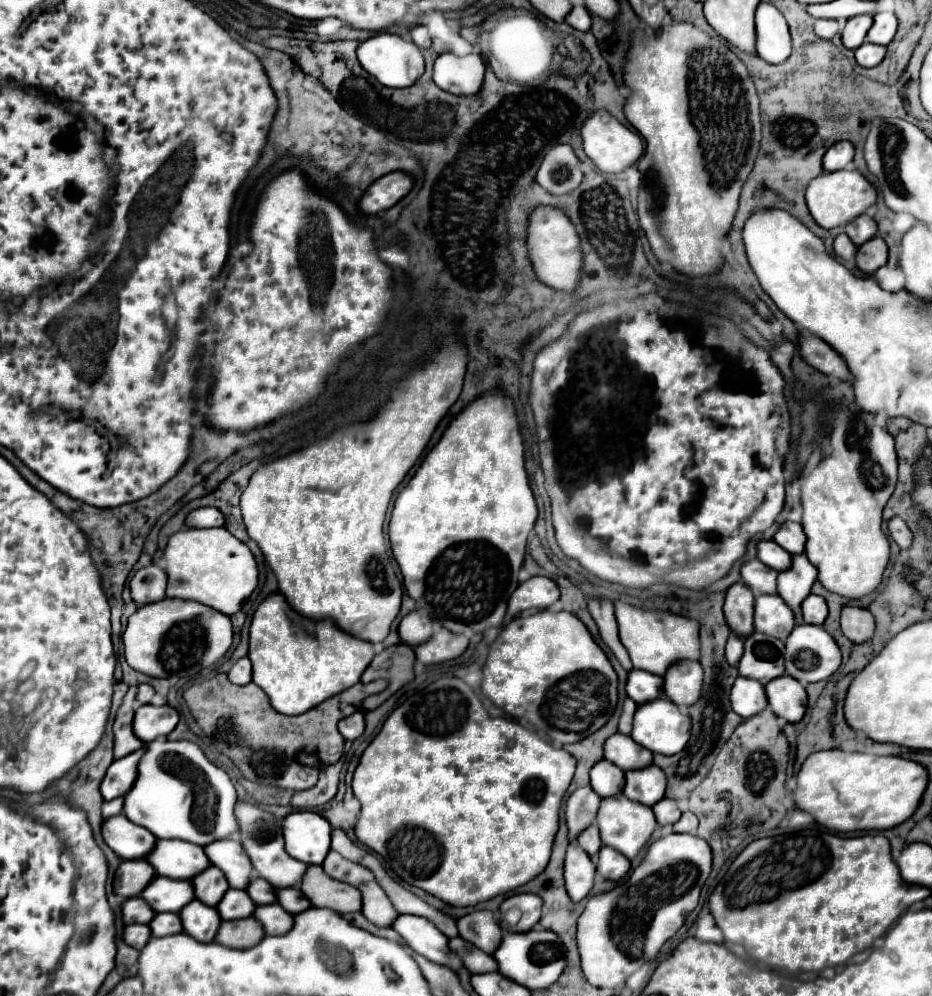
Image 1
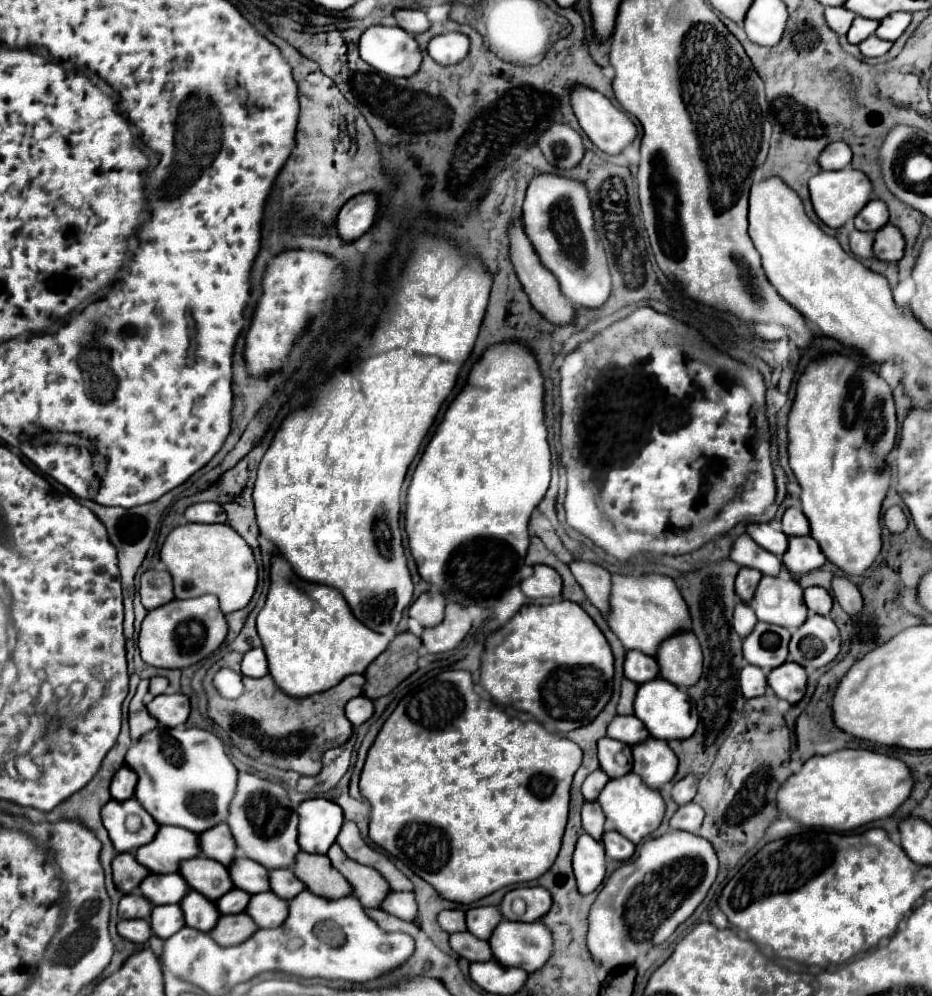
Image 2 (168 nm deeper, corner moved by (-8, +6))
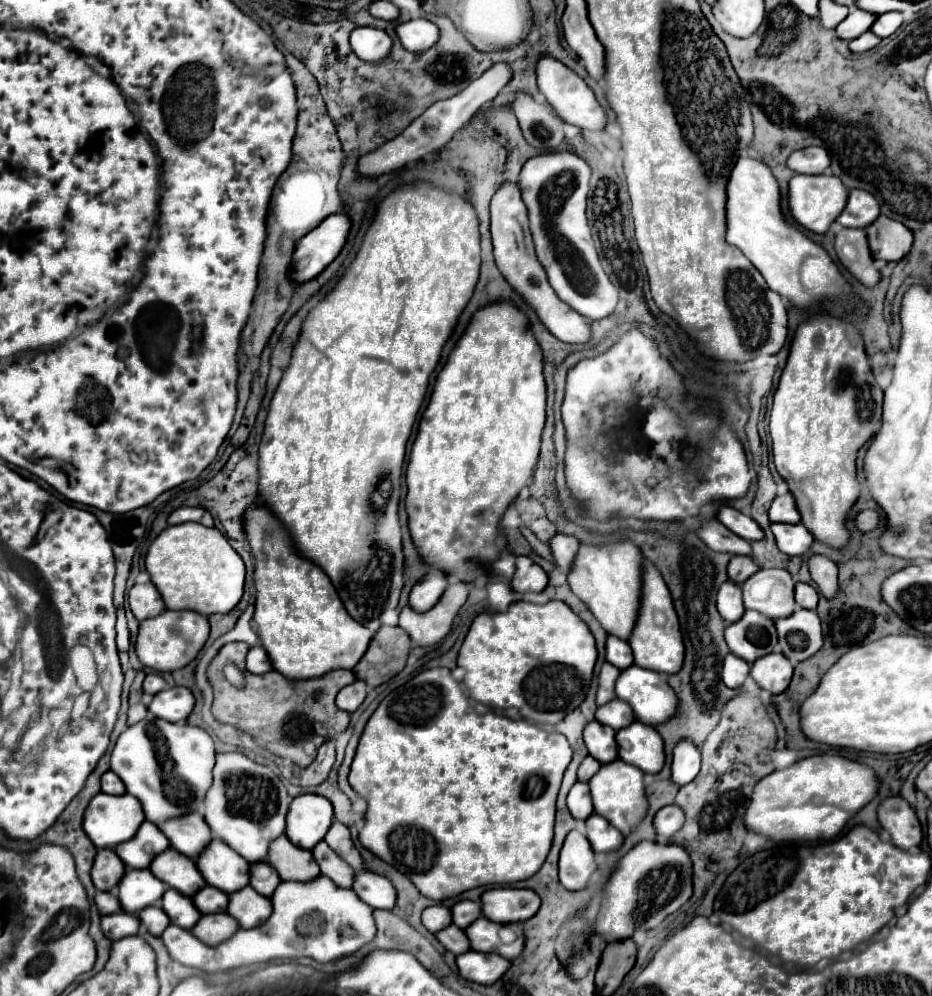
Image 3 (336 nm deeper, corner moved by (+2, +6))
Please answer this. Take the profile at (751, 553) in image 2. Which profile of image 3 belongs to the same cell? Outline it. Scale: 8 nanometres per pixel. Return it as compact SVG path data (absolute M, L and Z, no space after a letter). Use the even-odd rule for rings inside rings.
M717 519L705 521L699 529L697 535L701 537L701 541L719 553L731 553L731 555L751 555L751 545L737 537L735 533L731 533L725 525L721 525Z

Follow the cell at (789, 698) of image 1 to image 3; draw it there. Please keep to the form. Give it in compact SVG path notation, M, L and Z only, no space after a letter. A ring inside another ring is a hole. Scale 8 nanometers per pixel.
M769 653L751 663L751 677L755 683L773 695L783 693L791 681L793 665L781 653Z

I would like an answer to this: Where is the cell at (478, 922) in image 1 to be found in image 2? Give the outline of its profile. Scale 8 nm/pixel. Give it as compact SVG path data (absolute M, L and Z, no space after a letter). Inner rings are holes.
M473 907L467 911L467 929L475 937L485 941L493 935L499 921L501 921L501 913L497 907Z

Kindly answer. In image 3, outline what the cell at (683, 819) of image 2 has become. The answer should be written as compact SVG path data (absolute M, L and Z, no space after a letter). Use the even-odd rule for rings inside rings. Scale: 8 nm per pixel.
M665 805L657 811L653 819L653 827L683 827L685 815L677 805Z

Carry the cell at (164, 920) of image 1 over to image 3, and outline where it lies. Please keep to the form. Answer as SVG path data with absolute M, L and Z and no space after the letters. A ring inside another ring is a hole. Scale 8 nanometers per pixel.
M151 905L151 907L145 907L141 913L139 913L139 919L141 923L145 925L145 929L151 933L151 935L161 935L165 931L165 927L169 925L169 917L165 915L165 911L157 905Z

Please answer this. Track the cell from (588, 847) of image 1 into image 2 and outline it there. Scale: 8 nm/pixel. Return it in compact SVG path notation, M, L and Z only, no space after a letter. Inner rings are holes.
M585 803L581 817L583 817L585 833L589 833L593 839L601 841L601 837L605 833L605 815L603 815L599 803Z

